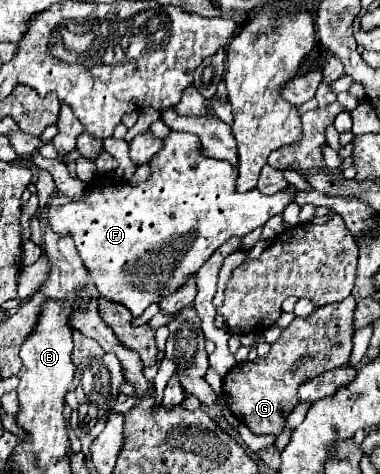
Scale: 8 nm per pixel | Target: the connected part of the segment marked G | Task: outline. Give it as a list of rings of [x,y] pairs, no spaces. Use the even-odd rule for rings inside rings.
[[[347,297],[341,303],[325,305],[313,311],[307,319],[293,319],[281,337],[271,345],[271,351],[263,359],[237,363],[223,379],[223,395],[233,415],[245,423],[253,433],[279,435],[283,431],[285,417],[299,403],[297,389],[307,377],[315,377],[327,369],[341,367],[349,361],[353,349],[353,311],[355,299]],[[305,359],[301,367],[293,369],[293,363]]]

